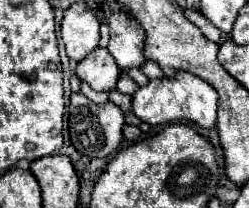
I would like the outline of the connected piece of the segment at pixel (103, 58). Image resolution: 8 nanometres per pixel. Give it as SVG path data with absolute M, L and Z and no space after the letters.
M93 49L83 61L77 63L77 77L87 81L95 91L111 91L117 85L121 69L107 49Z

